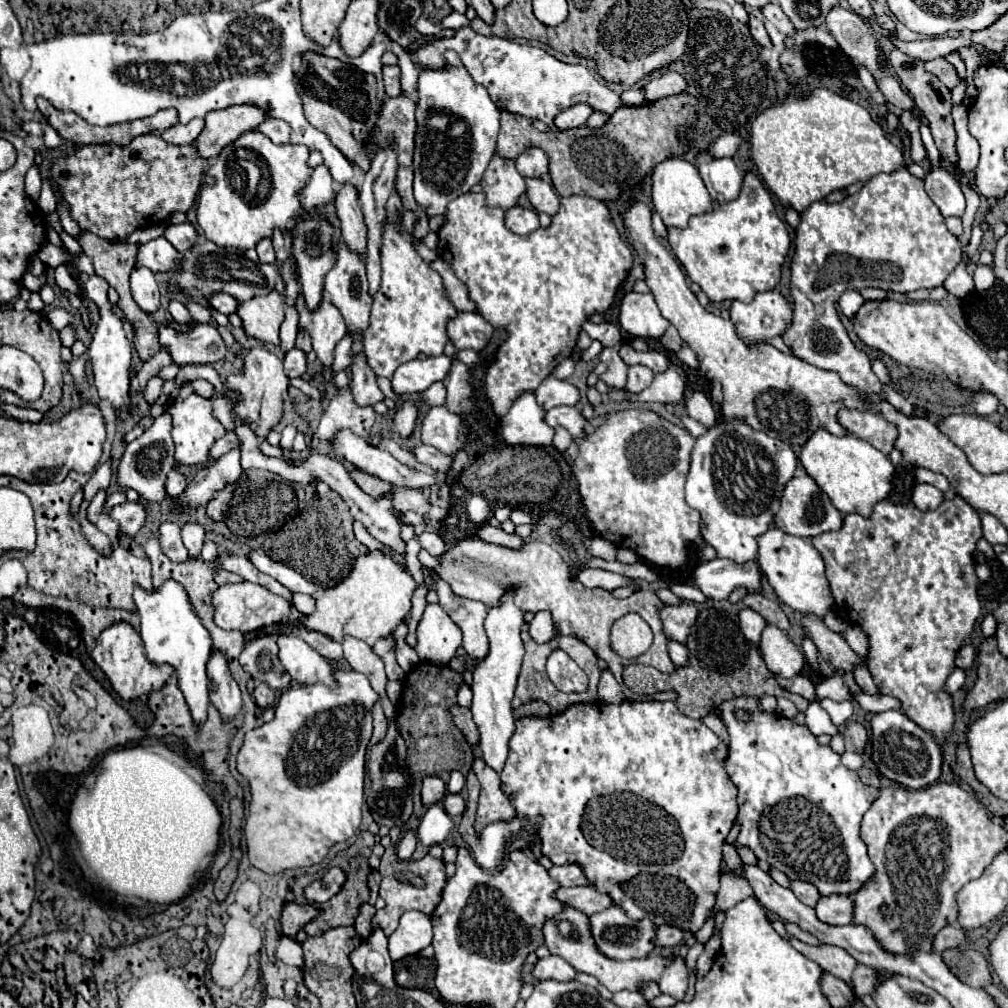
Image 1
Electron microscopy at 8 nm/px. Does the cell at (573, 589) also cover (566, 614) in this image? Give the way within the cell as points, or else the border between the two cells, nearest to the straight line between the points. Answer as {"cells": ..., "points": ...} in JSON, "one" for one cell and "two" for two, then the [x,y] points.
{"cells":"one","points":[[564,601]]}

